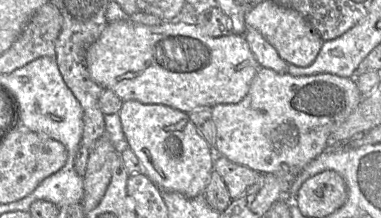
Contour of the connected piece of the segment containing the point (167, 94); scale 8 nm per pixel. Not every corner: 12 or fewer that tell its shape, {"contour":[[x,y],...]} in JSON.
{"contour":[[190,19],[107,23],[87,50],[123,101],[187,114],[239,103],[244,35]]}

